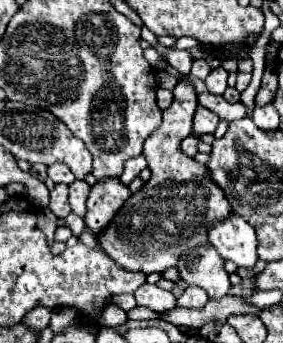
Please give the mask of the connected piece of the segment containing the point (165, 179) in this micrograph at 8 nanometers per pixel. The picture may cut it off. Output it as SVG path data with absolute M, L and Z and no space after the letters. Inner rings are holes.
M179 80L173 88L173 96L173 104L163 110L161 126L145 140L143 154L153 172L151 180L125 202L109 230L97 238L103 252L131 272L151 274L175 266L177 258L181 258L189 246L207 242L207 228L213 218L225 218L225 214L231 214L225 194L221 194L219 186L209 182L205 166L179 150L181 140L193 130L193 114L197 108L197 92L193 84L189 80ZM181 190L195 190L195 194L181 196Z

